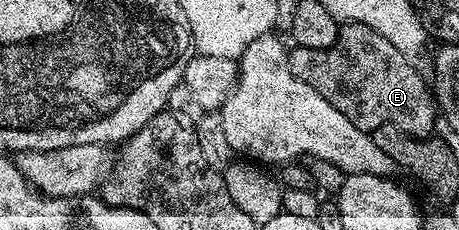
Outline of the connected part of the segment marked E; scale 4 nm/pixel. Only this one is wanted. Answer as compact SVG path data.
M359 23L342 24L337 31L337 42L326 49L312 49L302 45L289 49L291 75L307 83L307 87L319 91L319 95L323 95L323 99L327 99L331 107L347 115L347 119L351 119L355 127L372 131L384 125L394 125L413 137L427 137L436 130L439 106L430 82L425 82L420 71L413 65L416 64L404 57L394 45L387 43L387 39L379 35L379 31L371 31L371 27Z

